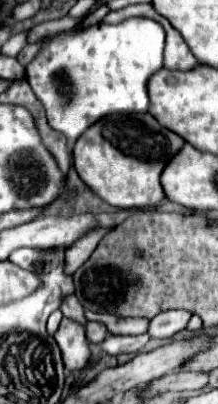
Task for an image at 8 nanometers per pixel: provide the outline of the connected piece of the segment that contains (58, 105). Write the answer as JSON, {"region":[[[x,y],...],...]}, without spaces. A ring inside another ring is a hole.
{"region":[[[132,17],[118,25],[96,23],[80,31],[62,31],[50,35],[34,57],[34,61],[26,65],[26,81],[46,107],[50,127],[64,133],[68,137],[68,143],[72,145],[92,123],[96,123],[104,115],[148,111],[146,83],[158,69],[162,69],[162,51],[164,29],[156,21]]]}

